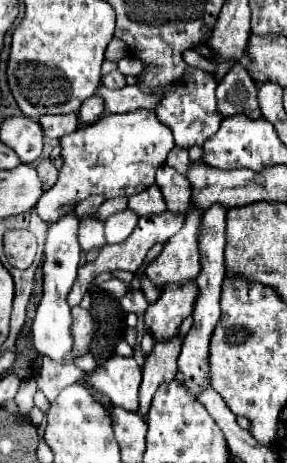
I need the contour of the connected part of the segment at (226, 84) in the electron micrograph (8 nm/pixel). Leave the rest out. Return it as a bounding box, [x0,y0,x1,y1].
[216,64,260,118]

